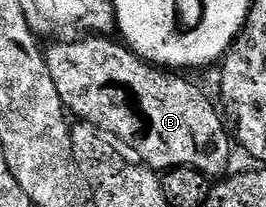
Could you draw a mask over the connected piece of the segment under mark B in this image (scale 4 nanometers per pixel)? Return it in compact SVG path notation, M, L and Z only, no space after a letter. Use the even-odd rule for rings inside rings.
M84 35L79 39L57 40L52 43L56 45L46 49L44 61L48 64L50 79L54 79L54 87L58 87L58 95L65 110L73 118L81 117L97 125L100 128L97 130L111 135L117 142L125 141L140 156L137 158L150 169L167 171L177 167L191 167L208 174L209 178L219 178L220 165L228 161L230 133L226 125L224 130L223 123L216 118L216 109L208 102L207 95L194 82L187 81L184 78L187 76L165 71L137 57L119 40L108 40L112 39L104 35Z

